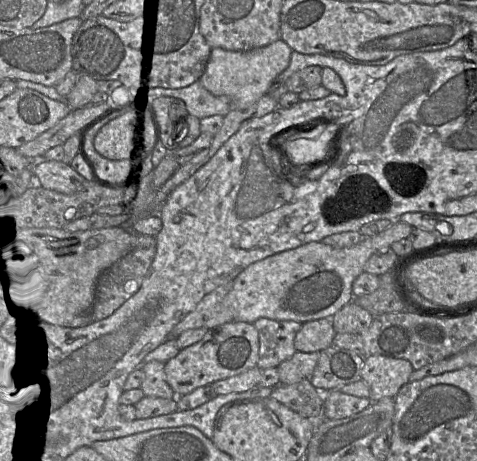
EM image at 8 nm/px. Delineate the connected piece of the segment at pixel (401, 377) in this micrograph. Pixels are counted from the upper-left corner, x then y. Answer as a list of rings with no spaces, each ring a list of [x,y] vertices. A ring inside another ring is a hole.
[[[372,354],[364,358],[361,379],[370,389],[370,401],[376,402],[382,398],[394,398],[400,388],[409,382],[409,377],[413,371],[414,368],[408,360]]]

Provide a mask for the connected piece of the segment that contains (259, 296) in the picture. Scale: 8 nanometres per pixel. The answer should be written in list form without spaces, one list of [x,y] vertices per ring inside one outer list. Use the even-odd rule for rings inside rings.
[[[395,221],[377,235],[362,236],[362,240],[351,247],[334,248],[323,242],[310,242],[295,249],[269,256],[250,264],[235,278],[232,289],[226,296],[226,306],[232,311],[234,321],[251,324],[260,318],[300,323],[331,318],[338,310],[353,300],[352,284],[364,271],[368,259],[373,254],[388,251],[394,242],[408,238],[411,231],[412,226],[401,221]]]

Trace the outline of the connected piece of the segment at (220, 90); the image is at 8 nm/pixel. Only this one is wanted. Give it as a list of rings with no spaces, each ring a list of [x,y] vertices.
[[[282,40],[250,51],[230,51],[223,48],[213,48],[205,72],[200,81],[202,85],[215,96],[226,96],[231,101],[232,110],[247,109],[266,95],[278,76],[288,67],[292,49]]]

